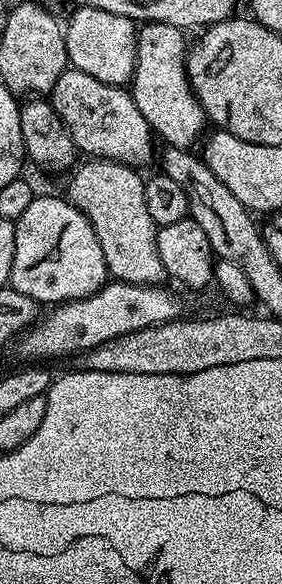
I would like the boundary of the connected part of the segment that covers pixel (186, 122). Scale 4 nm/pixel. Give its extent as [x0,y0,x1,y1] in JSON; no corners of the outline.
[130,21,206,150]

